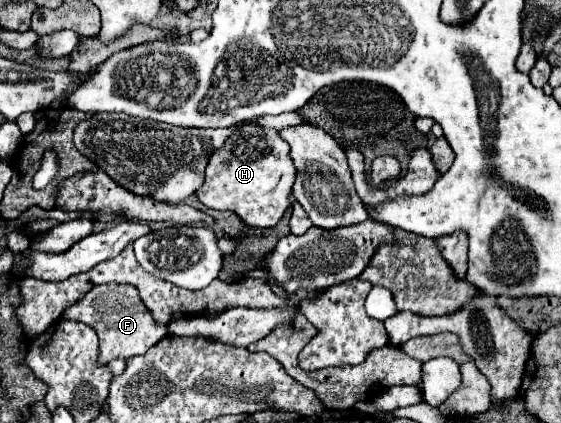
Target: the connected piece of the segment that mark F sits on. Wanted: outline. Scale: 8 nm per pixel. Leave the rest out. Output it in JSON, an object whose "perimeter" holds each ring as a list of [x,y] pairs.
{"perimeter":[[[100,284],[94,286],[78,304],[70,306],[62,318],[80,320],[92,324],[100,338],[100,362],[108,364],[112,358],[124,358],[144,354],[150,346],[160,342],[168,334],[168,326],[156,322],[152,312],[144,306],[138,290],[130,284]]]}

